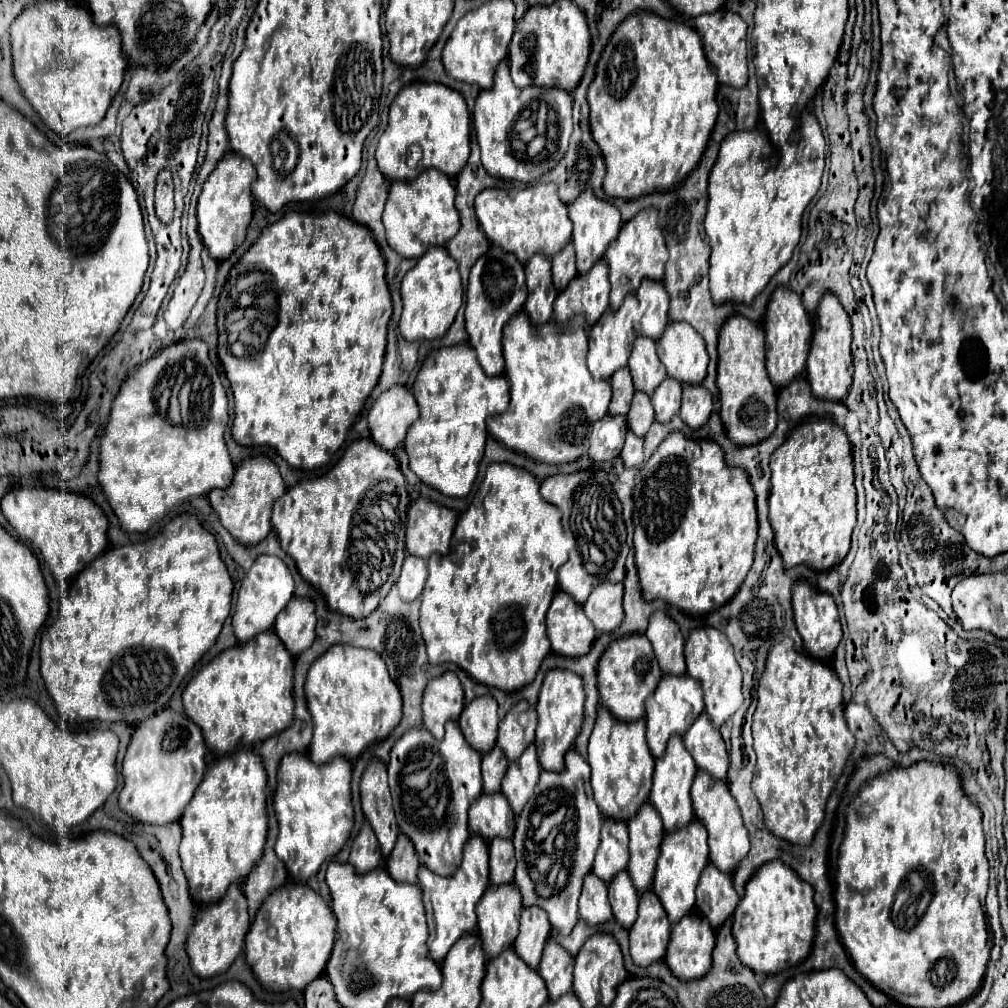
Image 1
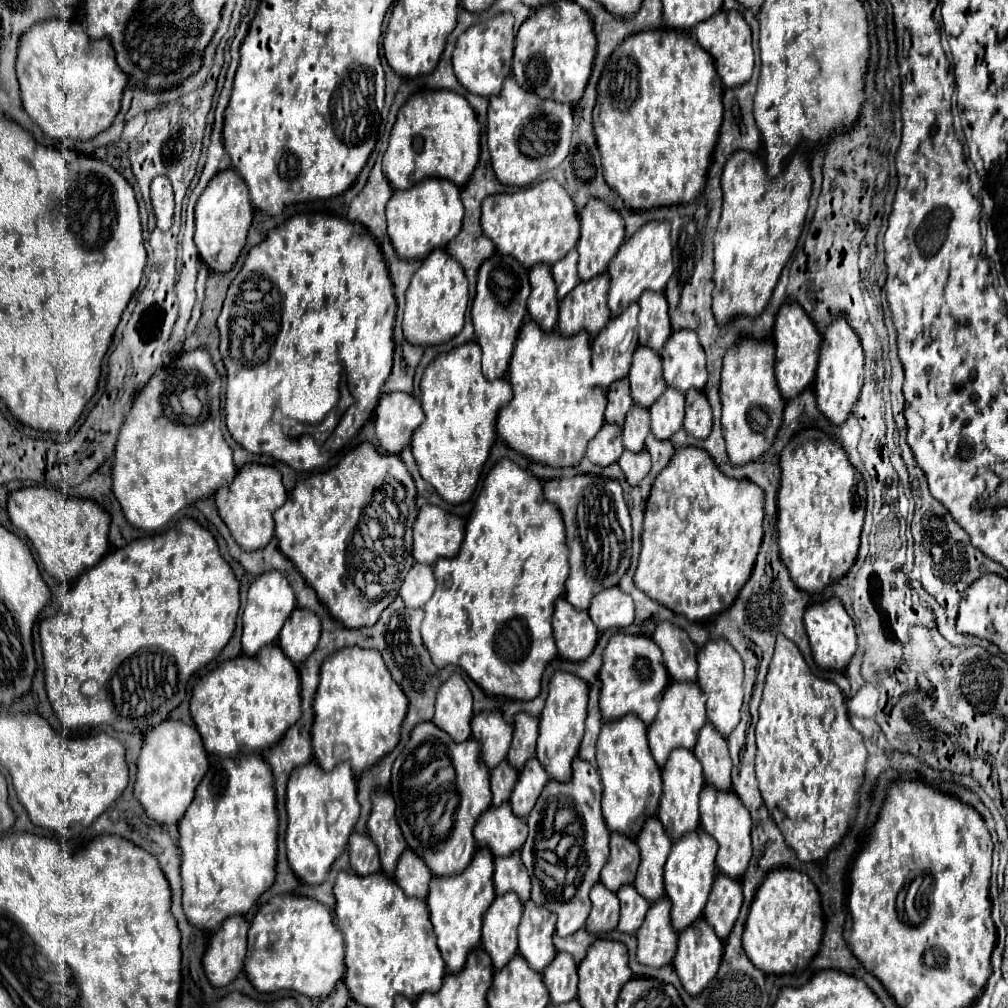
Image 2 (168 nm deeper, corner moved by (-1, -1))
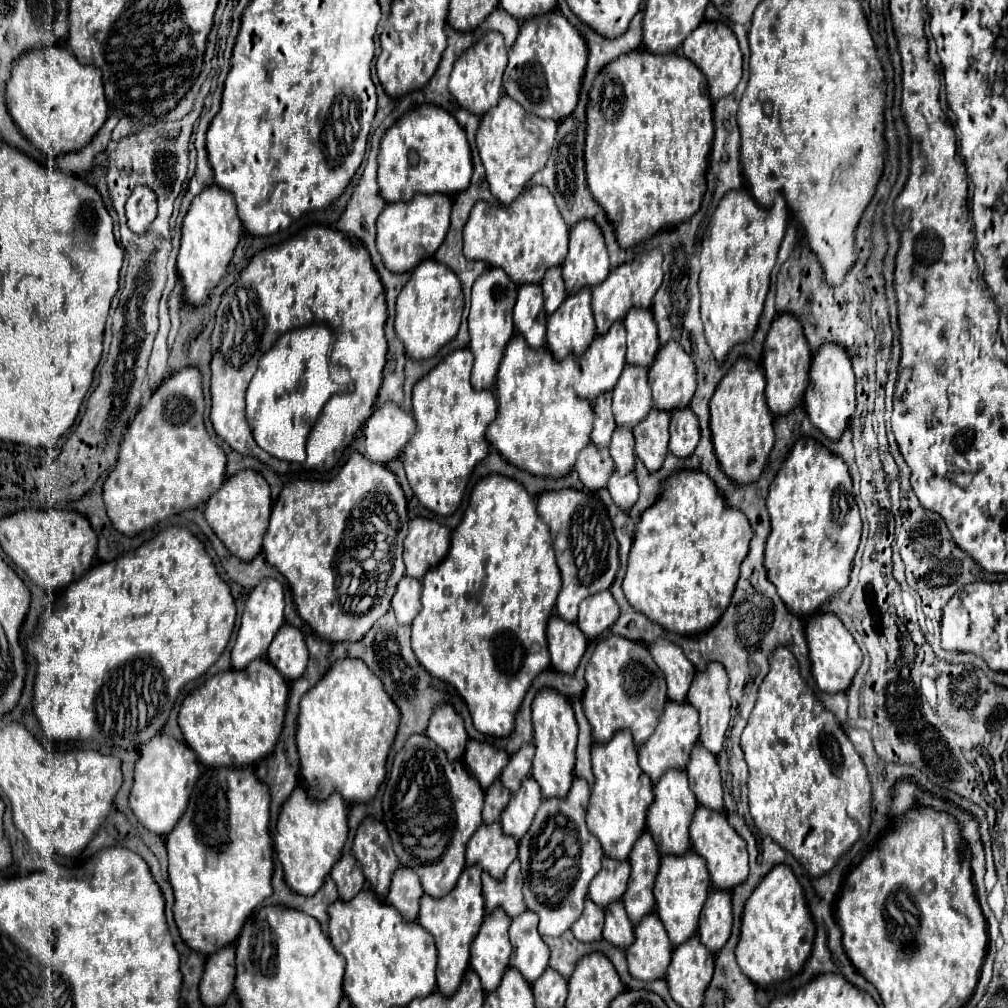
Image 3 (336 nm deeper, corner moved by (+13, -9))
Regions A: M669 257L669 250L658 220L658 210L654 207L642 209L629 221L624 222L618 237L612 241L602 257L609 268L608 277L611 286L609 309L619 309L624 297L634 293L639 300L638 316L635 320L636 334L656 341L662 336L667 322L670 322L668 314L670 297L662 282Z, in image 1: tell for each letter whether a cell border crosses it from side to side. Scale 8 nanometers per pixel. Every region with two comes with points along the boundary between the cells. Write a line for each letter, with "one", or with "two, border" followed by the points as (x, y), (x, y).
A: two, border (661, 281), (646, 277), (633, 292)

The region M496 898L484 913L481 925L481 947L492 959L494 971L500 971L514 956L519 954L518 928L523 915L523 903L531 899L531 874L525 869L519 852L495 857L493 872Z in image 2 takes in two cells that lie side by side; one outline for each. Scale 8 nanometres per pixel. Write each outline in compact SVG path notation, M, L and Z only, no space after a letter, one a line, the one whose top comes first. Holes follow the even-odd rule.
M519 852L495 857L493 881L496 895L512 892L522 903L531 899L531 874L525 869Z
M517 894L496 895L484 913L481 925L481 947L492 959L494 971L500 971L519 954L518 928L523 915L523 903Z

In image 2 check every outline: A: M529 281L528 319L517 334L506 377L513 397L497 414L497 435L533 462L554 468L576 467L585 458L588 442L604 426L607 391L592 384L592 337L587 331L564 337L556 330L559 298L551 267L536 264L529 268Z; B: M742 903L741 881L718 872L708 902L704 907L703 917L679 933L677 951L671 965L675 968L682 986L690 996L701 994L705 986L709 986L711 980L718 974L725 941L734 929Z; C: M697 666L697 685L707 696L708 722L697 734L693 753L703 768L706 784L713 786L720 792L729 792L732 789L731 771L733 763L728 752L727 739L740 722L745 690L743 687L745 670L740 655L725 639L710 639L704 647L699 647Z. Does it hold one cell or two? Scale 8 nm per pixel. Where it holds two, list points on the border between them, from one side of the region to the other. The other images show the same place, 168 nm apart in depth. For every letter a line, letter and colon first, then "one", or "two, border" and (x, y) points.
A: two, border (528, 318), (532, 318), (541, 329), (555, 330)
B: two, border (703, 916), (703, 919), (724, 941)
C: two, border (708, 721), (717, 731), (726, 739)

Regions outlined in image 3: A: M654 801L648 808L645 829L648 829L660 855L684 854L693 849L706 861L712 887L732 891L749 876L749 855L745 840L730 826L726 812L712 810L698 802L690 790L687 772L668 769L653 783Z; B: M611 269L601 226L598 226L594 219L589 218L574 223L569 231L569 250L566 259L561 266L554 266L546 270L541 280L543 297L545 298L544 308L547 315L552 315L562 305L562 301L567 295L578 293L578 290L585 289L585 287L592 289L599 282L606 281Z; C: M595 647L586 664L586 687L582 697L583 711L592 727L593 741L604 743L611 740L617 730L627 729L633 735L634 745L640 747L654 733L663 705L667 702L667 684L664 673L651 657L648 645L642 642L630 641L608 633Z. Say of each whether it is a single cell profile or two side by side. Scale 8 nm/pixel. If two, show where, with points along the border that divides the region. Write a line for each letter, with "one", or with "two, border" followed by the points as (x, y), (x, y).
A: two, border (698, 805), (690, 818), (688, 827), (688, 839), (691, 848)
B: two, border (561, 266), (562, 279), (567, 294)
C: one

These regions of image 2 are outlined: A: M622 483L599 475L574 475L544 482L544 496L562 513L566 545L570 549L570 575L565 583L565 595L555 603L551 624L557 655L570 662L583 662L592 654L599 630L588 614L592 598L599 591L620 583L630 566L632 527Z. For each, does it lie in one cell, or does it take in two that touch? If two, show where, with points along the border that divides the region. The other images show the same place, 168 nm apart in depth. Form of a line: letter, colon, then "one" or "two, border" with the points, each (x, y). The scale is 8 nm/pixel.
A: two, border (565, 595), (576, 608), (586, 611)

